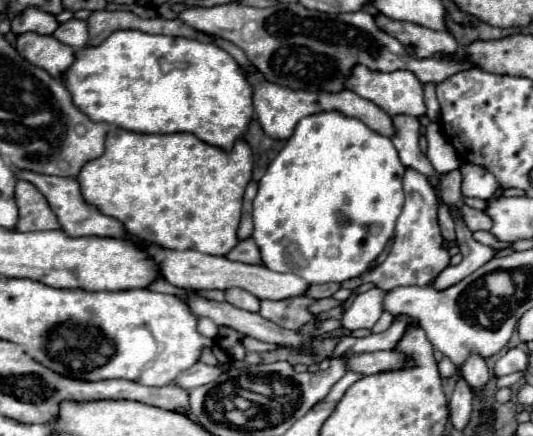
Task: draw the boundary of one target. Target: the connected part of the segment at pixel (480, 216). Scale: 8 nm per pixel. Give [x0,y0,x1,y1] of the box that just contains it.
[462,205,492,231]

